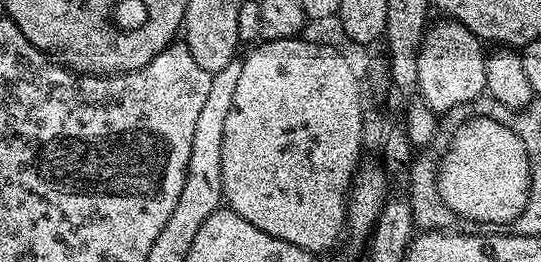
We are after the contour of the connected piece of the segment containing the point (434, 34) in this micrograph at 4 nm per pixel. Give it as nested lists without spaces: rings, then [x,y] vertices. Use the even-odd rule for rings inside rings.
[[[439,21],[443,22],[437,23],[436,26],[434,23],[424,34],[417,60],[418,97],[426,103],[428,109],[436,112],[455,110],[458,106],[473,101],[479,93],[482,95],[487,89],[484,43],[460,22]]]

